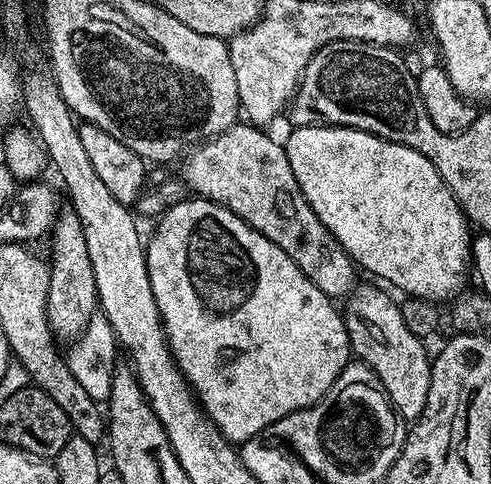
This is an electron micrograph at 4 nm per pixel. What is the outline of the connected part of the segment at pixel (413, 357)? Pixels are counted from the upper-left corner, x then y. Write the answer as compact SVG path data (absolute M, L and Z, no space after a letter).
M360 283L350 296L346 297L345 319L347 332L351 335L352 353L362 363L369 365L377 374L381 386L391 399L391 407L404 421L419 419L425 410L425 398L429 398L432 357L423 349L424 341L414 336L402 318L398 303L390 300L379 288Z

